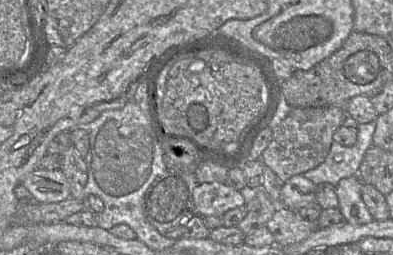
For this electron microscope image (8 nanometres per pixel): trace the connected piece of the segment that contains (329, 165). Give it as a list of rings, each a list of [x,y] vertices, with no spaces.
[[[376,119],[370,123],[359,124],[357,141],[353,146],[343,146],[333,141],[325,161],[303,173],[303,176],[315,185],[330,183],[334,186],[343,178],[358,176],[362,159],[366,151],[373,146],[375,128]]]

